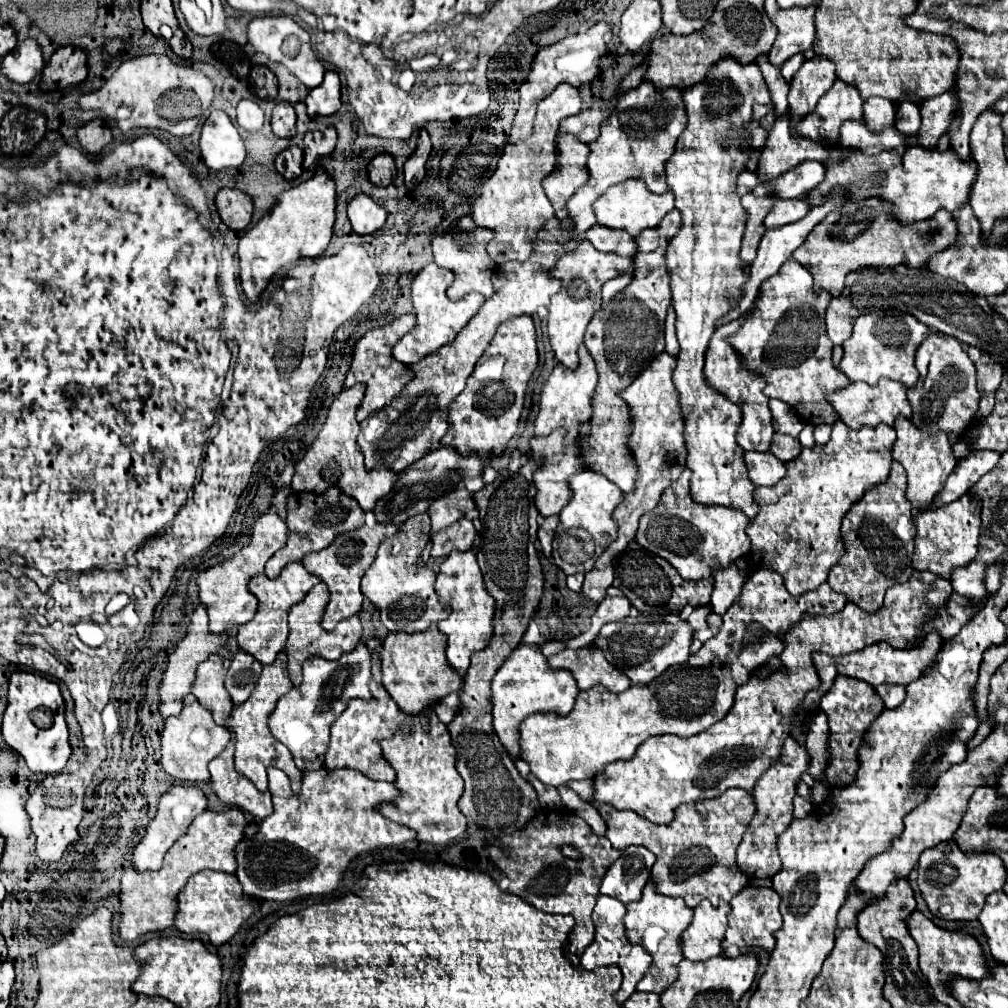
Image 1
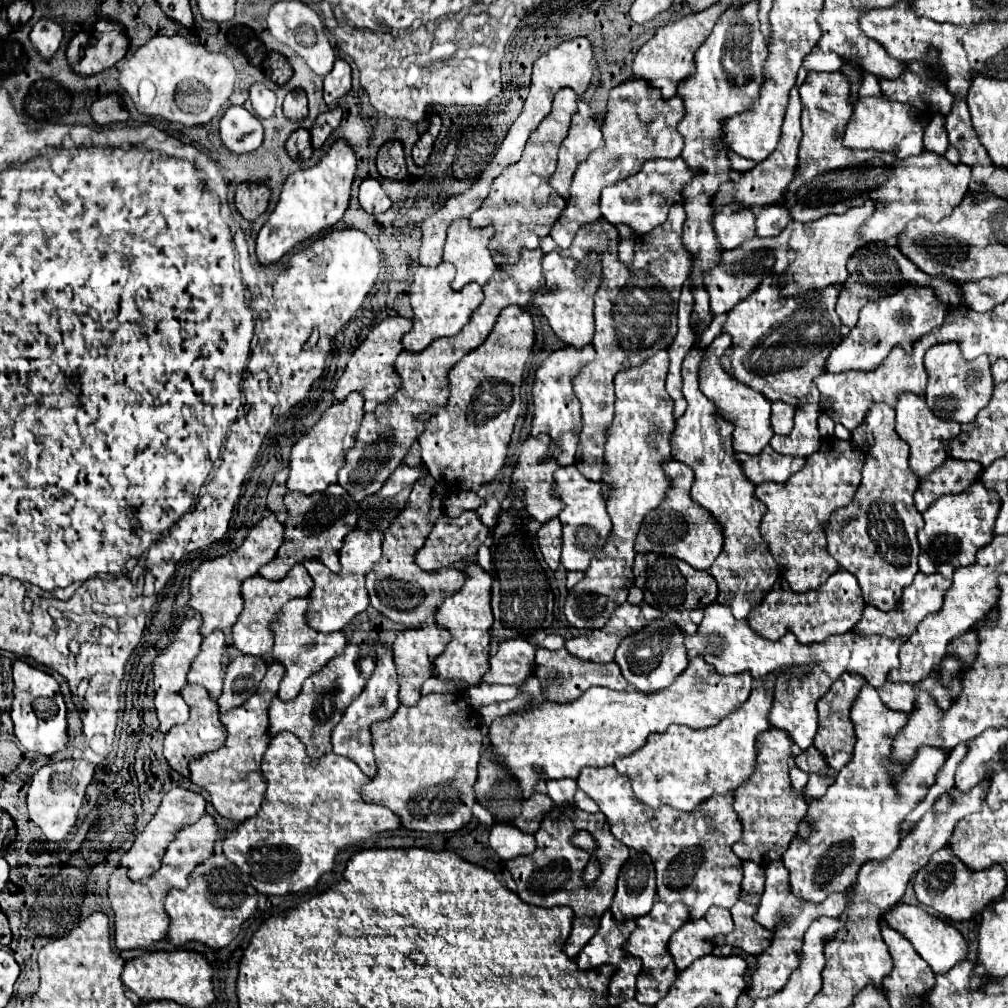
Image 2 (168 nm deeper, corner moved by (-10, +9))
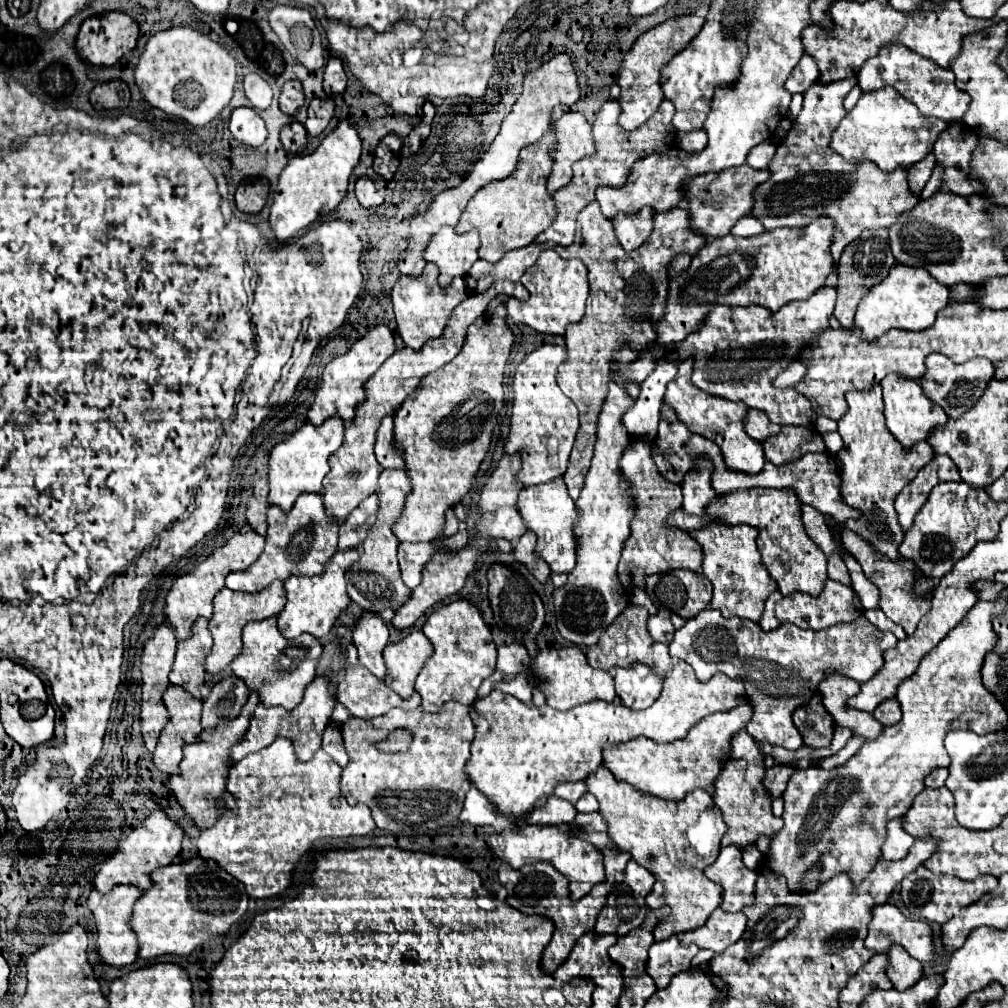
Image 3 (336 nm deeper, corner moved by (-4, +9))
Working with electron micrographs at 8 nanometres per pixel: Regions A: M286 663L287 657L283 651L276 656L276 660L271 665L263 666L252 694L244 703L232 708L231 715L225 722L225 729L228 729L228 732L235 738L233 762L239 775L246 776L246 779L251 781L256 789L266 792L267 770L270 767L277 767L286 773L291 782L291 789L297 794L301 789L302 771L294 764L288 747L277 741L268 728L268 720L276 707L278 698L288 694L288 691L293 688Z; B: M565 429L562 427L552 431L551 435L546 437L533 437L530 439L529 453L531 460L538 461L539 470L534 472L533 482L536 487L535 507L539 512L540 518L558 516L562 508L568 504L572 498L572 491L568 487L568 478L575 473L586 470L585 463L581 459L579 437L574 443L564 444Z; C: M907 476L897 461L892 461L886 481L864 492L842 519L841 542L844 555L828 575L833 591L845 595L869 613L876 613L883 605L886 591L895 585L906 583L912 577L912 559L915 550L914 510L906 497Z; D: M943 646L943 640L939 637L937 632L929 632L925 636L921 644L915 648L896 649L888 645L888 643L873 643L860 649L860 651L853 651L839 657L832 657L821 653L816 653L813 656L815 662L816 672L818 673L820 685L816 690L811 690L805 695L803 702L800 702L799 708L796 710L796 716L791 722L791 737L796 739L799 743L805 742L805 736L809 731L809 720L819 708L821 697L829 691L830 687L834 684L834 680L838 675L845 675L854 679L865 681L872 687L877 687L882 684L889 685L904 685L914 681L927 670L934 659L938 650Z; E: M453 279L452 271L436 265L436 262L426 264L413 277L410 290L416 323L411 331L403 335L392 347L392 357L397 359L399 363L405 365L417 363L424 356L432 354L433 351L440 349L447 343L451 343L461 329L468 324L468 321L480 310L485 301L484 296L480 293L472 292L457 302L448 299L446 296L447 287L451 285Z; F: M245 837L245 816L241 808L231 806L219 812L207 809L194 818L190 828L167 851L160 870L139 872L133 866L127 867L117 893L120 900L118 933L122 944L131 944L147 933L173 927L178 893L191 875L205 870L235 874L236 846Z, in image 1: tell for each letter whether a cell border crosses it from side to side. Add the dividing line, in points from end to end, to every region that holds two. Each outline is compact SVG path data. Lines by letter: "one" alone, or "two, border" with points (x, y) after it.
A: one
B: one
C: one
D: one
E: one
F: one

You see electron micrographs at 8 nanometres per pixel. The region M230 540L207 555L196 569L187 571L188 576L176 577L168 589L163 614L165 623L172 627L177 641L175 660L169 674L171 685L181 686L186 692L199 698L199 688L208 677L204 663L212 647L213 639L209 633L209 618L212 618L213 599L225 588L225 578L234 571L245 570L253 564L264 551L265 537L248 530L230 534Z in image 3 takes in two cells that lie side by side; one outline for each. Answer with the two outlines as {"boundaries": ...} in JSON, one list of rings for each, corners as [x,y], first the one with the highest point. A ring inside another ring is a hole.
{"boundaries":[[[[248,530],[244,534],[237,531],[228,537],[232,538],[222,548],[216,546],[213,552],[209,553],[196,569],[187,571],[188,576],[180,574],[168,589],[163,614],[165,623],[168,623],[175,633],[177,643],[192,635],[191,629],[196,619],[199,617],[212,618],[213,599],[220,590],[225,588],[226,576],[231,572],[249,568],[264,551],[265,537],[256,534],[256,532]]],[[[199,617],[192,625],[192,635],[177,643],[175,660],[169,674],[171,685],[181,686],[186,692],[199,698],[199,688],[208,677],[204,663],[212,647],[209,619]]]]}

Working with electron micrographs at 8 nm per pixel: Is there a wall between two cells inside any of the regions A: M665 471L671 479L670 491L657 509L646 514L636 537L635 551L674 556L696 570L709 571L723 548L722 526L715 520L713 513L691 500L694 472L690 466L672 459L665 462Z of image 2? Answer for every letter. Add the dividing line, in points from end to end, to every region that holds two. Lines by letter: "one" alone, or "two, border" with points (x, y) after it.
A: one

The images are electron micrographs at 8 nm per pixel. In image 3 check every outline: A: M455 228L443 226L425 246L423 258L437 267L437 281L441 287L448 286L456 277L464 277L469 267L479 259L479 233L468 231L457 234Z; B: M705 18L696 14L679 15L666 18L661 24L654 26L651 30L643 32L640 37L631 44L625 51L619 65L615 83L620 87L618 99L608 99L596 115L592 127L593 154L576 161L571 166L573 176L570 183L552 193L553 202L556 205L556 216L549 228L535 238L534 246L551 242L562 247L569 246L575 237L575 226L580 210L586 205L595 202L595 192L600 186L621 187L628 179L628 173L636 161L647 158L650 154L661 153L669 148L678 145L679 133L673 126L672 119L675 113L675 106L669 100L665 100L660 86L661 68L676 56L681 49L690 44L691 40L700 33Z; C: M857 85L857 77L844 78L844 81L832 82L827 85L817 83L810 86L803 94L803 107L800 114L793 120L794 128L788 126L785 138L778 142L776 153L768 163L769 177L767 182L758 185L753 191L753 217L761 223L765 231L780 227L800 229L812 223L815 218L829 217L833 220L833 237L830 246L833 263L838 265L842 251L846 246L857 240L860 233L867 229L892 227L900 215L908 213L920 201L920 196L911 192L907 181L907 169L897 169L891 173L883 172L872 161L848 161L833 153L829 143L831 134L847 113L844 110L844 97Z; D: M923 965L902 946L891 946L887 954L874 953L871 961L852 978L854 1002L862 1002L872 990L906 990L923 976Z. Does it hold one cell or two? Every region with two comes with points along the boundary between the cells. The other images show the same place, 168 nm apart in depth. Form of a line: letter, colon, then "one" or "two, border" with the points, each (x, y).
A: one
B: two, border (617, 99), (620, 108), (617, 122), (627, 131), (636, 129), (648, 119), (664, 99)
C: one
D: two, border (887, 953), (889, 962), (886, 975), (893, 986)

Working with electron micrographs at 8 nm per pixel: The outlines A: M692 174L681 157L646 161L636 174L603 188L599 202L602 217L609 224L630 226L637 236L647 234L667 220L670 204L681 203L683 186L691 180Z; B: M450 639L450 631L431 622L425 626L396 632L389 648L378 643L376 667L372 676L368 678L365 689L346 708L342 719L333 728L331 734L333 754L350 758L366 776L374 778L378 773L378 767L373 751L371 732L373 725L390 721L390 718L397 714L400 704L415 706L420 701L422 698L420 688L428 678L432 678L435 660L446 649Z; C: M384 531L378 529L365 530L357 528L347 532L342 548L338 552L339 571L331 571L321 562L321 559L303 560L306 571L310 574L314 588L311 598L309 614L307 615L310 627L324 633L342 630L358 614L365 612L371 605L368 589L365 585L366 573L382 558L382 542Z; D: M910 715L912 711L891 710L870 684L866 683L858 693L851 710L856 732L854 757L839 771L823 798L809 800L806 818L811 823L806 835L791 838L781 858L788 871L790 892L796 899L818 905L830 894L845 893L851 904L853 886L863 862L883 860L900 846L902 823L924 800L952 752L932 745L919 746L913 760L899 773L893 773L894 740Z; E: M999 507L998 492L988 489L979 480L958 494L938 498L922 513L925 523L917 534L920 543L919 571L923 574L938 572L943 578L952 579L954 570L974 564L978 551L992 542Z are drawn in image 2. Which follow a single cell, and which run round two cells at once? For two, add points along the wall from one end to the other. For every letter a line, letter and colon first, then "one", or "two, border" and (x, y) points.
A: one
B: two, border (389, 647), (398, 682), (398, 700), (401, 703)
C: one
D: one
E: one

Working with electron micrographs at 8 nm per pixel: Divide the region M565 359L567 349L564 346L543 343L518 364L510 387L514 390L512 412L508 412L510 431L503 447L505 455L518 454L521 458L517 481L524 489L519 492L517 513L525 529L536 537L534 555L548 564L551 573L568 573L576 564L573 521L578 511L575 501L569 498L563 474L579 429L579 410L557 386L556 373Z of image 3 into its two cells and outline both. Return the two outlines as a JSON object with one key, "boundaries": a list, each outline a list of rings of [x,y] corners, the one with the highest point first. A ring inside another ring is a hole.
{"boundaries":[[[[543,343],[518,364],[513,377],[510,390],[514,390],[514,400],[512,412],[508,412],[510,431],[503,448],[505,455],[520,456],[517,481],[526,488],[563,477],[568,466],[579,429],[579,410],[557,386],[556,373],[565,359],[567,349],[564,346]]],[[[563,477],[529,488],[524,487],[519,492],[516,507],[525,529],[536,537],[534,555],[548,564],[551,573],[572,571],[576,564],[577,545],[573,521],[576,520],[578,511],[575,501],[569,498]]]]}

